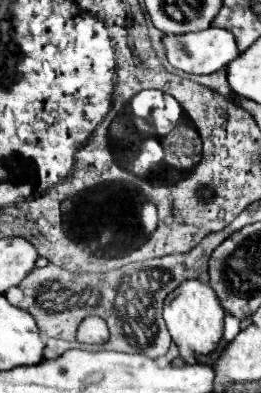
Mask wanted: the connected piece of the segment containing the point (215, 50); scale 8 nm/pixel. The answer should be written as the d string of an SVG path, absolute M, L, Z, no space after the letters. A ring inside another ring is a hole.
M208 28L194 34L164 34L162 32L162 44L166 48L168 62L188 74L212 74L220 68L224 68L228 62L232 62L240 52L236 48L234 36L228 30L222 28Z

